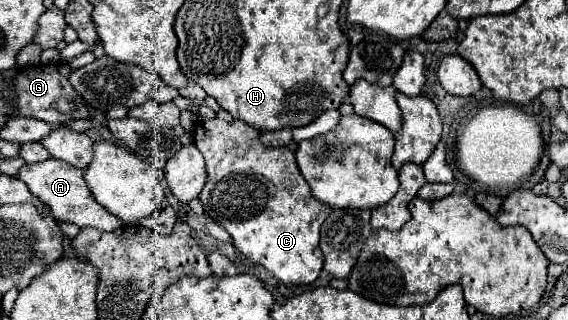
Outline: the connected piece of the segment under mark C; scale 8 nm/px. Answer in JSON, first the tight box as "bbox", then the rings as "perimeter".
{"bbox":[195,119,331,285],"perimeter":[[[219,119],[199,121],[199,123],[197,123],[197,127],[195,127],[195,145],[197,145],[197,149],[203,153],[205,163],[207,163],[207,183],[205,183],[205,187],[203,187],[201,195],[199,195],[199,199],[201,199],[203,207],[205,207],[205,213],[207,213],[211,219],[215,219],[225,231],[229,231],[229,235],[231,235],[231,239],[233,239],[233,245],[235,245],[245,257],[249,257],[249,259],[255,261],[257,265],[263,265],[267,271],[271,271],[271,273],[273,273],[279,281],[283,281],[285,285],[309,285],[309,283],[313,283],[313,281],[319,277],[321,269],[323,269],[323,253],[321,253],[321,249],[319,249],[319,229],[321,229],[323,221],[329,217],[331,207],[325,205],[325,203],[321,203],[321,201],[317,201],[317,199],[313,199],[311,189],[309,189],[309,185],[305,183],[305,179],[301,177],[299,167],[297,167],[297,163],[295,163],[295,153],[293,153],[289,147],[265,147],[265,145],[261,145],[261,143],[259,143],[259,133],[257,133],[253,127],[249,127],[247,123],[241,123],[241,121],[231,121],[231,123],[227,123],[227,121],[219,121]]]}

